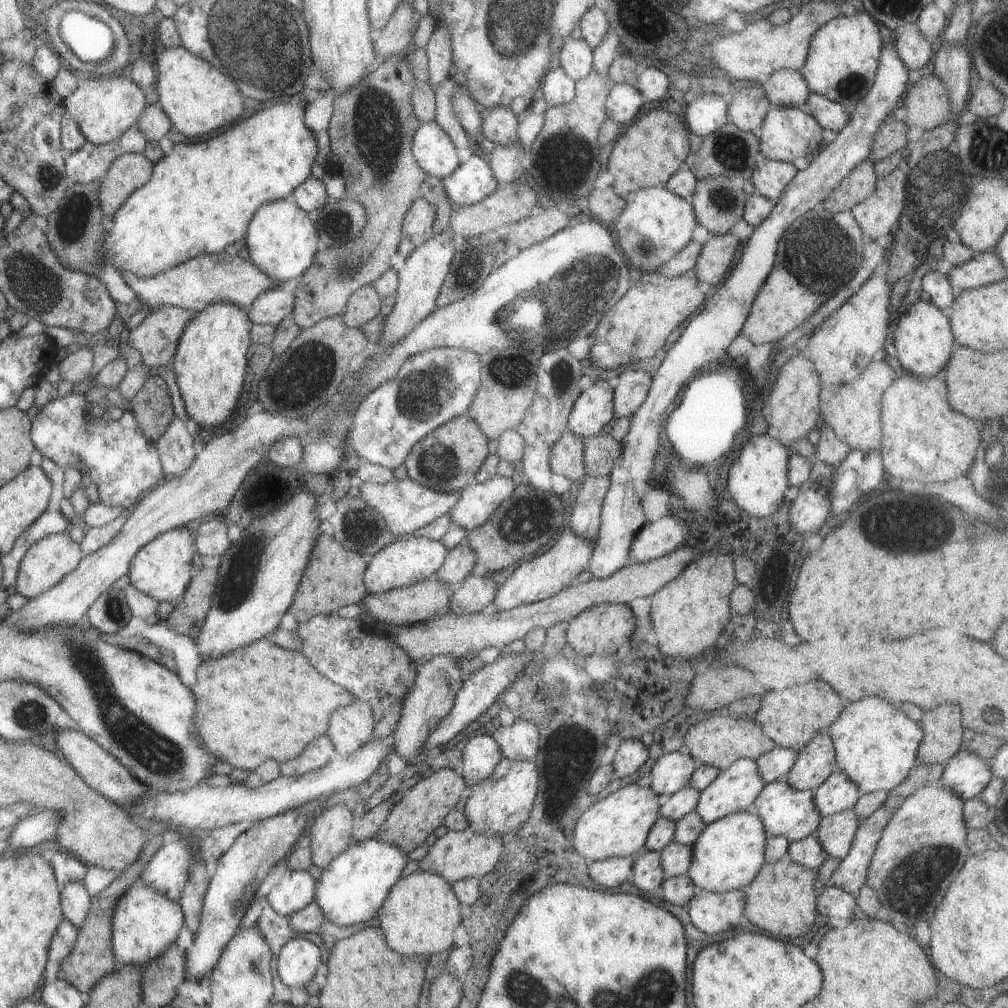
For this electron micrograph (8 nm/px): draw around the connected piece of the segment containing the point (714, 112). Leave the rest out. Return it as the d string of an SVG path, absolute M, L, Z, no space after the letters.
M705 93L694 96L688 103L683 120L689 133L709 136L727 123L728 104L722 95Z

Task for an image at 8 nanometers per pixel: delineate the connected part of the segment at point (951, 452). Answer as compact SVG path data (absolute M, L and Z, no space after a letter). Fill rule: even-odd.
M900 376L886 388L882 396L882 427L881 456L884 458L884 468L888 474L898 478L912 478L922 484L928 482L946 482L960 474L966 474L970 464L974 462L976 450L980 446L980 434L984 422L970 420L958 412L954 412L946 402L946 384L936 376Z

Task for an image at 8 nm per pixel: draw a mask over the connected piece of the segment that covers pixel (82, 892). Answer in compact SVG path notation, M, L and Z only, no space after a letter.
M68 882L61 888L61 909L64 919L71 922L76 928L84 926L91 905L91 896L86 892L83 882Z

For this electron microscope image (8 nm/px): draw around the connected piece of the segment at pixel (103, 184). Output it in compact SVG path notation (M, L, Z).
M126 153L114 160L114 163L108 168L108 171L101 179L98 192L98 200L106 225L105 231L110 230L109 223L114 220L116 212L122 208L122 204L125 204L128 196L131 196L132 192L148 183L153 172L153 166L153 163L144 158L143 154Z

